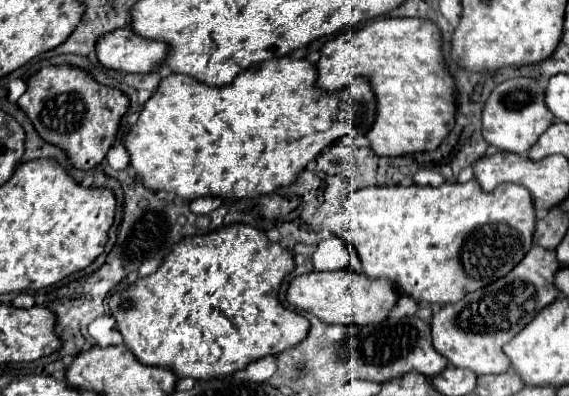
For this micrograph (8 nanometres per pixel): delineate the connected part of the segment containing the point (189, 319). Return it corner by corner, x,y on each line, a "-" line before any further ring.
233,223
207,235
185,237
171,249
155,273
117,291
109,299
109,309
117,321
117,329
123,333
125,345
141,363
167,367
175,371
179,379
225,377
245,369
251,361
279,355
283,349
307,337
309,321
287,309
277,297
283,279
293,269
295,261
291,249
285,249
279,241
269,241
263,229

